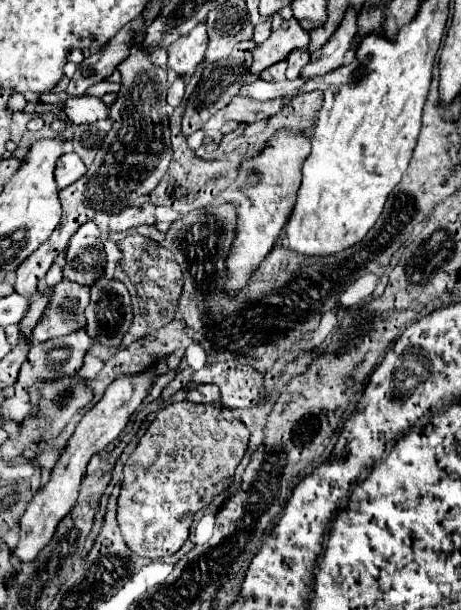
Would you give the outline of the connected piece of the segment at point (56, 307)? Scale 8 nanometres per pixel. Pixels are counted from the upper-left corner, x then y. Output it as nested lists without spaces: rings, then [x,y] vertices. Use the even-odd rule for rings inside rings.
[[[61,280],[51,294],[51,300],[39,320],[39,330],[33,330],[35,342],[45,342],[55,336],[65,336],[85,326],[85,306],[89,290],[77,282]]]

